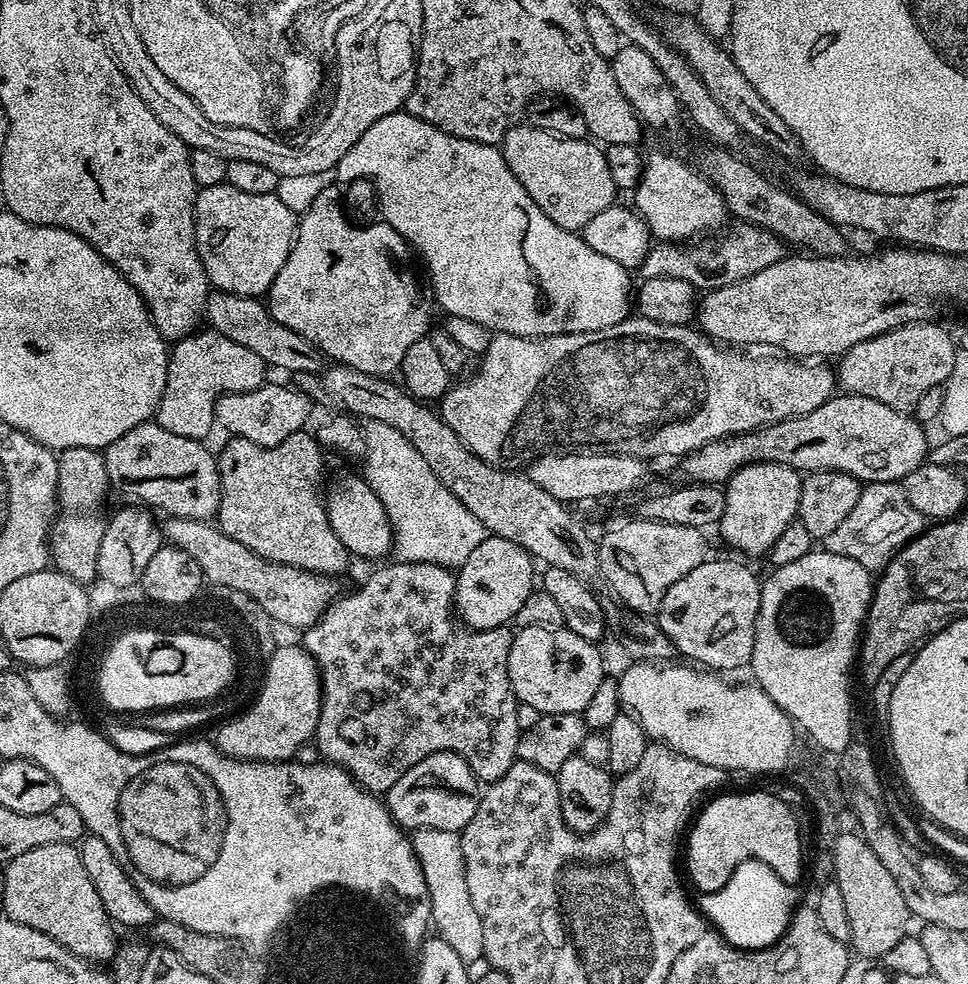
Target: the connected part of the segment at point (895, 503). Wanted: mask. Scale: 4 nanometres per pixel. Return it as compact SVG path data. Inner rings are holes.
M865 483L860 489L860 497L854 510L846 514L846 519L831 534L823 537L822 544L827 551L842 554L842 558L854 558L858 566L879 574L925 528L926 517L914 510L914 506L910 506L910 498L906 498L899 483Z

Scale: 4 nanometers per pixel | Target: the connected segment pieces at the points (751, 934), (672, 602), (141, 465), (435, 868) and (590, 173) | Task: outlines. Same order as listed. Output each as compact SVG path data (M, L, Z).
M747 860L732 871L732 877L717 892L699 897L698 908L707 923L736 948L769 948L783 936L798 907L797 885L782 882L770 866L760 860Z
M709 558L702 562L702 566L694 566L694 570L686 574L686 578L678 578L678 582L674 582L674 586L666 590L666 598L662 598L660 607L654 613L655 623L664 631L666 638L670 638L681 657L689 656L684 658L705 669L719 670L721 673L732 672L735 668L747 669L754 654L754 630L758 622L762 580L746 565L739 564L744 562L736 560Z
M155 422L139 424L103 449L108 483L115 491L117 488L133 496L136 499L133 501L141 505L161 508L165 517L211 521L220 511L220 466L217 457L213 453L211 456L204 446L201 441L182 438L182 434L170 434L170 430L162 430L162 426Z
M418 828L411 833L412 849L422 866L422 874L426 878L428 902L432 913L432 924L438 931L439 939L445 940L466 962L480 960L484 955L482 946L482 918L478 918L478 910L470 902L470 889L466 886L464 859L462 858L462 842L460 833L450 830L434 830Z
M521 122L504 135L502 151L510 174L522 182L522 190L526 190L542 212L563 229L582 231L591 218L613 204L614 194L617 195L605 151L591 139L566 138L535 128L531 122Z

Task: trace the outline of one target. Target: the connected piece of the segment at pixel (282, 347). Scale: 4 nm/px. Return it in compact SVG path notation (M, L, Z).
M219 290L213 291L208 298L206 320L211 331L230 338L230 342L238 342L238 346L246 346L246 350L254 350L258 358L262 358L269 369L285 368L288 372L316 372L325 367L324 353L314 347L302 334L294 334L290 326L282 326L268 313L267 303L254 296L239 296Z

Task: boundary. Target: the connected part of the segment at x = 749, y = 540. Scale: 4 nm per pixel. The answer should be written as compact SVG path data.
M747 464L745 468L739 468L723 485L726 510L722 510L718 525L721 538L734 551L741 552L736 553L741 557L767 557L782 530L797 519L801 483L801 473L785 464Z

